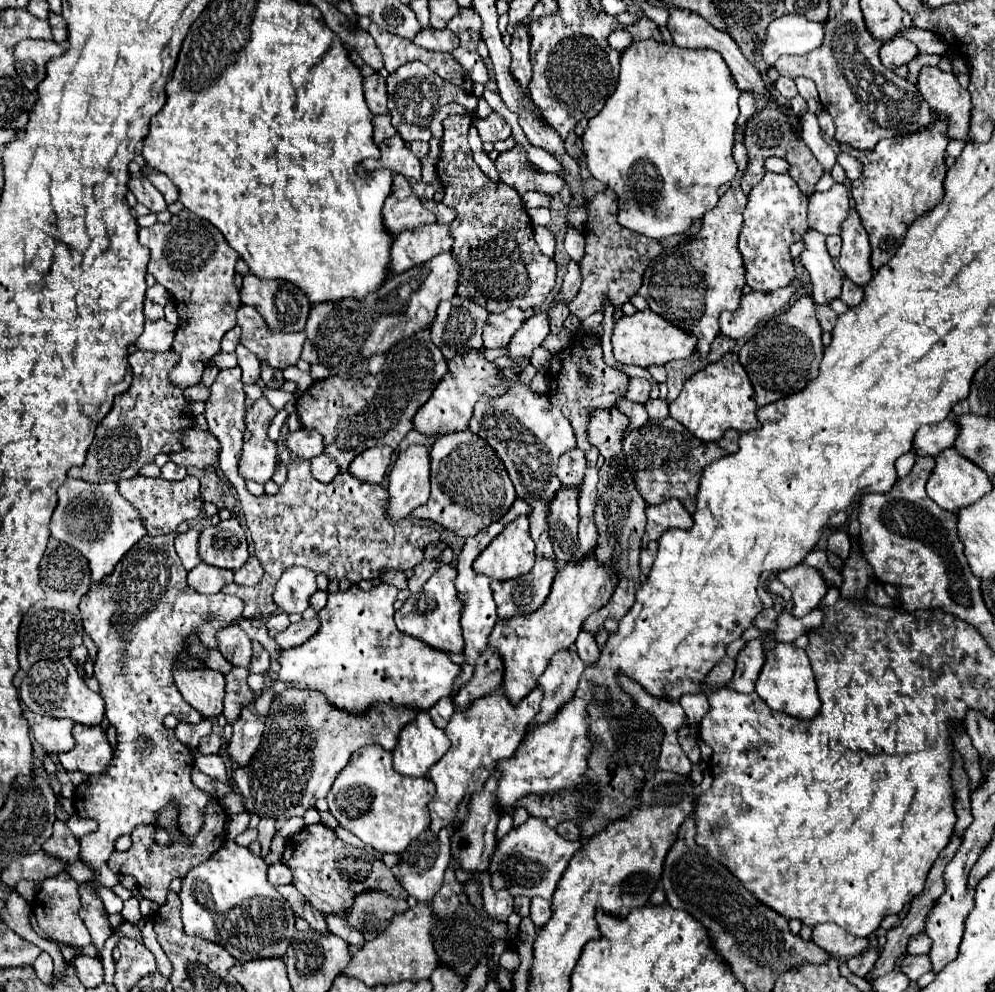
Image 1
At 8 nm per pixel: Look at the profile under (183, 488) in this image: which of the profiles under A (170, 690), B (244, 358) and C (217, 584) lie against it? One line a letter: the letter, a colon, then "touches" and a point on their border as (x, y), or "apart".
A: touches (160, 535)
B: apart
C: apart

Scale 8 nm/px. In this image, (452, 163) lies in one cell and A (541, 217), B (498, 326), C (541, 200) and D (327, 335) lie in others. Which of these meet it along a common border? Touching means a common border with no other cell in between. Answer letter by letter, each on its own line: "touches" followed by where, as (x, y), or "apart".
A: touches (529, 217)
B: touches (507, 308)
C: touches (522, 202)
D: touches (458, 271)

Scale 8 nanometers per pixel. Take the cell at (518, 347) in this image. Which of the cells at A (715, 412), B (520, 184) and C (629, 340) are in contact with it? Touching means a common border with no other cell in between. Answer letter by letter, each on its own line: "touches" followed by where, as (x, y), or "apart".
A: apart
B: apart
C: apart

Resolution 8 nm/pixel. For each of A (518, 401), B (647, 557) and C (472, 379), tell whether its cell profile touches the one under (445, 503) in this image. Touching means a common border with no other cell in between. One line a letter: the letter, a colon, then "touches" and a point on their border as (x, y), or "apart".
A: touches (497, 457)
B: apart
C: touches (453, 432)

